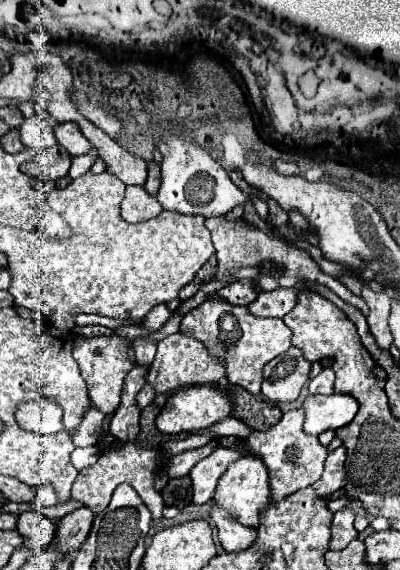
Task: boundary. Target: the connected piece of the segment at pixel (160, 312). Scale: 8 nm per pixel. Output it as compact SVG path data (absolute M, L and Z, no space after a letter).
M157 305L157 307L153 307L147 315L145 315L145 319L143 319L143 323L141 323L141 327L143 329L147 329L147 331L159 331L165 323L167 323L167 319L171 317L171 311L167 309L167 305Z

